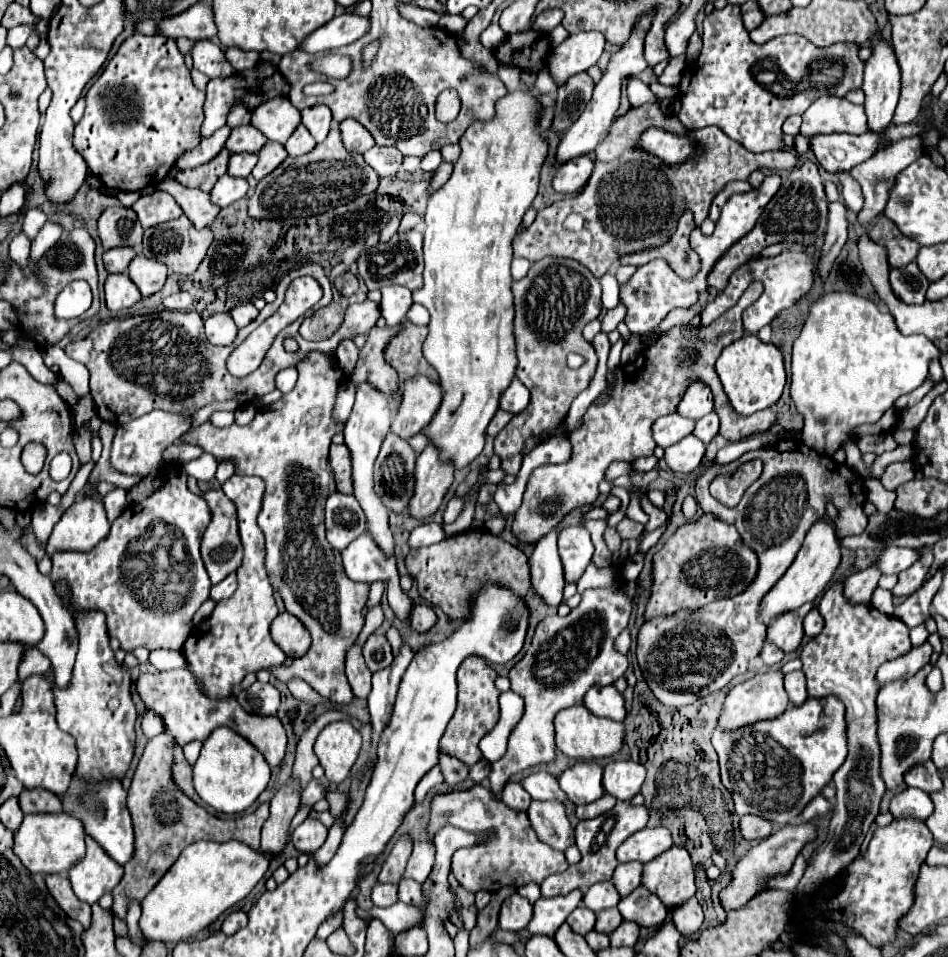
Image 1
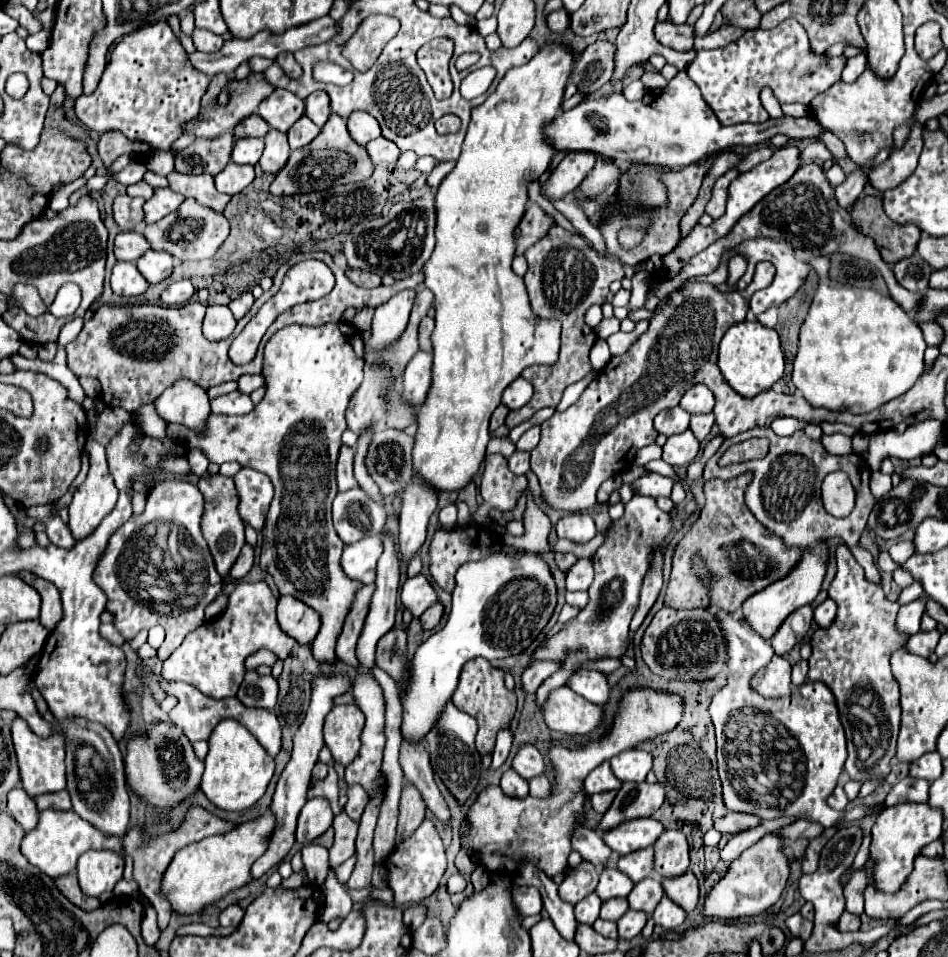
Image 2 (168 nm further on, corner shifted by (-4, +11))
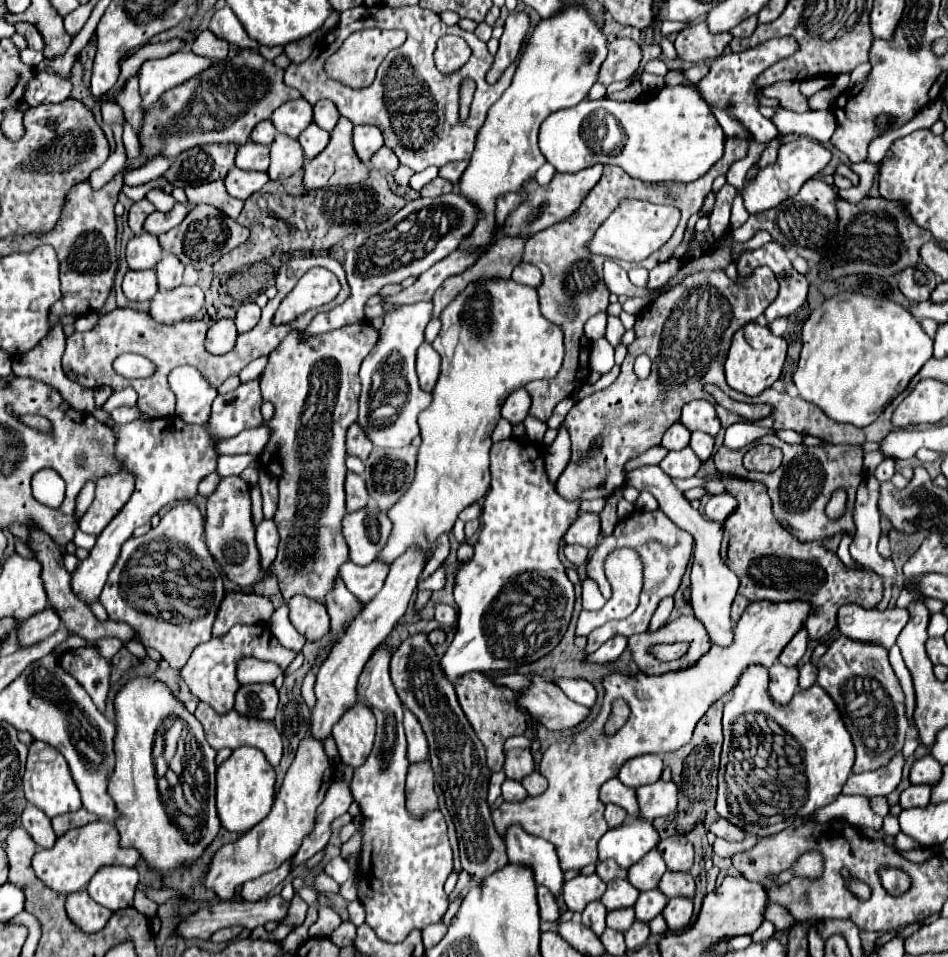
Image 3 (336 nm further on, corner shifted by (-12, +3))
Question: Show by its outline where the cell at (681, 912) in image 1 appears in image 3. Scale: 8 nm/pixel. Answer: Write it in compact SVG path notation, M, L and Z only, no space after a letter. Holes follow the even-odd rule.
M665 871L665 875L659 881L659 891L667 897L689 897L693 899L696 890L696 882L689 873L673 873Z

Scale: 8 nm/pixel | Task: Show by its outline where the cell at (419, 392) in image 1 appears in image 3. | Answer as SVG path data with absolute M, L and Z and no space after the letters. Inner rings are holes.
M421 343L421 347L417 349L417 375L423 391L427 393L433 391L439 377L439 367L441 367L439 353L431 347L431 343Z

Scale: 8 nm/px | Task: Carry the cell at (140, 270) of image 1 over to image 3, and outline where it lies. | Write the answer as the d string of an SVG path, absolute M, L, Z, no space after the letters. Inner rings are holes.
M165 255L159 265L155 267L157 271L157 281L159 281L159 289L167 291L167 289L175 289L181 285L181 277L183 277L183 263L175 257L175 255Z

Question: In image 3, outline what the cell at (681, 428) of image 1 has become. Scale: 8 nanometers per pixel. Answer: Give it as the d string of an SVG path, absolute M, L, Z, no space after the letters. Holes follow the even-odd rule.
M675 423L671 425L665 435L663 435L663 441L661 445L667 449L667 451L679 451L679 449L685 449L689 443L687 439L691 437L691 433L687 431L687 427L683 427L683 423Z

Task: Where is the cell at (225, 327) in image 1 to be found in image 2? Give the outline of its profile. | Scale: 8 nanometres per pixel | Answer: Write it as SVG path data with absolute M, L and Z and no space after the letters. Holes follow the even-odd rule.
M209 305L203 319L203 335L211 341L227 339L235 329L235 317L227 305Z

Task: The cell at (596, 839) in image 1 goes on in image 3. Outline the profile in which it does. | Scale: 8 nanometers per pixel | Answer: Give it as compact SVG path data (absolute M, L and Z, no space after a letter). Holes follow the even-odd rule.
M657 781L651 785L641 785L637 789L637 799L641 807L641 817L653 821L665 817L677 807L677 787L673 781Z

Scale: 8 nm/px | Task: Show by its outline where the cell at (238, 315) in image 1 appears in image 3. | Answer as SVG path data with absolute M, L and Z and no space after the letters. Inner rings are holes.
M249 303L249 305L243 305L237 315L235 315L235 327L239 333L245 333L249 329L253 329L259 321L259 315L261 315L261 309L257 303Z

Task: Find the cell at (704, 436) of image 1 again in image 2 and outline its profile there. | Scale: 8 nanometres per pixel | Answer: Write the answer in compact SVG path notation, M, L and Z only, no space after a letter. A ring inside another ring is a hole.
M701 413L701 415L693 415L693 417L691 417L689 429L695 433L695 437L697 437L699 441L703 441L703 439L709 435L713 423L715 423L715 415L713 415L713 413Z

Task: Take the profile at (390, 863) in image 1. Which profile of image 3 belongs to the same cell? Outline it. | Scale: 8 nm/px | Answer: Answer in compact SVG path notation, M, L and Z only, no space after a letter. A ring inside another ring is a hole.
M431 761L409 765L407 773L407 807L413 815L423 815L437 809L437 795L433 791Z

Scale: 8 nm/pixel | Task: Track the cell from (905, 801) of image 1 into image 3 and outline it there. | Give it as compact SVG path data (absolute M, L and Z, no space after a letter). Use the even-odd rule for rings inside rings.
M909 785L903 793L901 793L901 807L909 809L909 807L925 807L929 803L929 795L931 795L931 785Z

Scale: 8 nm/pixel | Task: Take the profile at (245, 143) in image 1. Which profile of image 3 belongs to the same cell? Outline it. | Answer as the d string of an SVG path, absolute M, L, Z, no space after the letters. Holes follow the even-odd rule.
M267 119L267 121L261 121L261 123L253 129L251 139L253 139L255 143L271 145L271 143L273 143L273 139L275 139L275 133L277 133L277 129L275 129L275 127L273 127L273 123Z

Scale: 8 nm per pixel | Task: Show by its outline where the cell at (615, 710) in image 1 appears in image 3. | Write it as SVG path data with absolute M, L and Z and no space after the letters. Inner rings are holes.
M557 677L553 679L553 683L575 703L591 707L597 701L597 691L595 687L585 681L585 679L567 679L567 677Z

